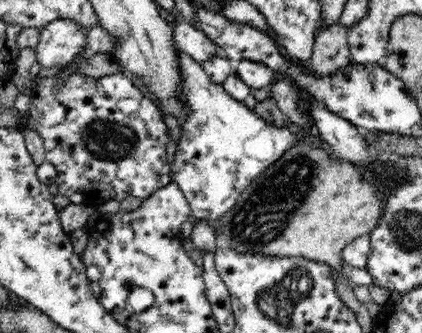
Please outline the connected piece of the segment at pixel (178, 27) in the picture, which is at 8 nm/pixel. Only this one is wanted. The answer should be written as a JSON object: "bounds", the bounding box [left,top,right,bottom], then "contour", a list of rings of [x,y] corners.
{"bounds":[172,16,223,64],"contour":[[[181,16],[178,17],[177,22],[172,27],[173,39],[177,48],[190,54],[190,57],[199,64],[208,61],[208,57],[223,54],[221,49],[204,32],[190,23],[186,23]]]}

